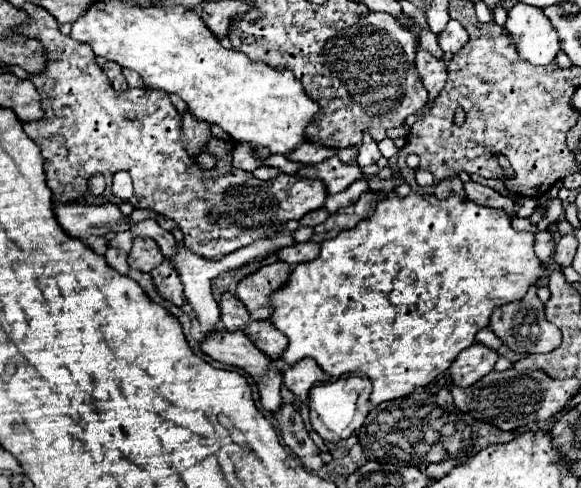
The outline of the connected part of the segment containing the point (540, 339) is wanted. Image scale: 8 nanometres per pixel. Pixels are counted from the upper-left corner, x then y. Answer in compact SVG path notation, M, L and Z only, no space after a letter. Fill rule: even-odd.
M530 287L522 301L514 301L514 303L498 307L492 313L490 329L502 339L502 343L506 343L514 353L520 353L520 355L548 353L552 349L558 349L562 341L560 329L556 329L556 325L548 323L544 317L544 303L538 299L536 287Z

